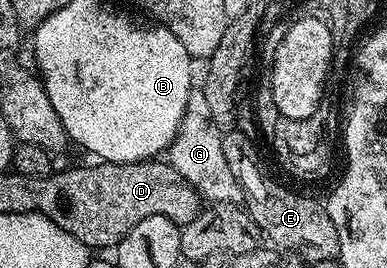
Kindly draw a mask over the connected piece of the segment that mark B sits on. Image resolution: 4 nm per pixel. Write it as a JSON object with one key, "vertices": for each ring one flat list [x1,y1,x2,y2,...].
{"vertices":[[49,18,35,27,36,62,40,65,39,77,46,88,46,96,50,96,50,104,54,104,54,112,58,112,58,120,62,120,62,128,68,133,73,143,77,142,84,150,97,154,97,159,104,162,136,162,155,159,163,155,176,139,178,128,182,124,182,116,186,112,188,98,194,92,192,86,192,66,194,59,182,48,182,40,174,36,165,26,149,24,144,30,128,30,128,22,52,22]]}

